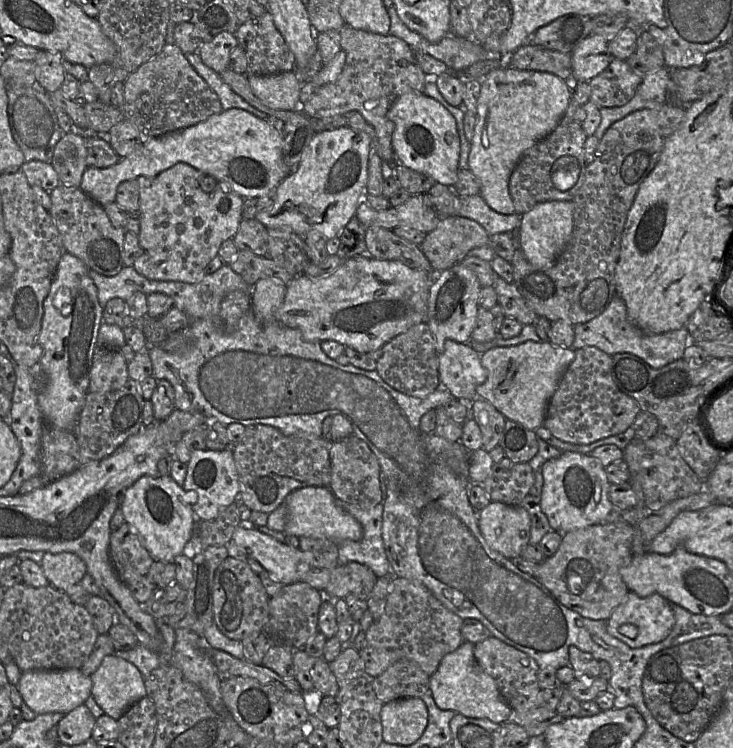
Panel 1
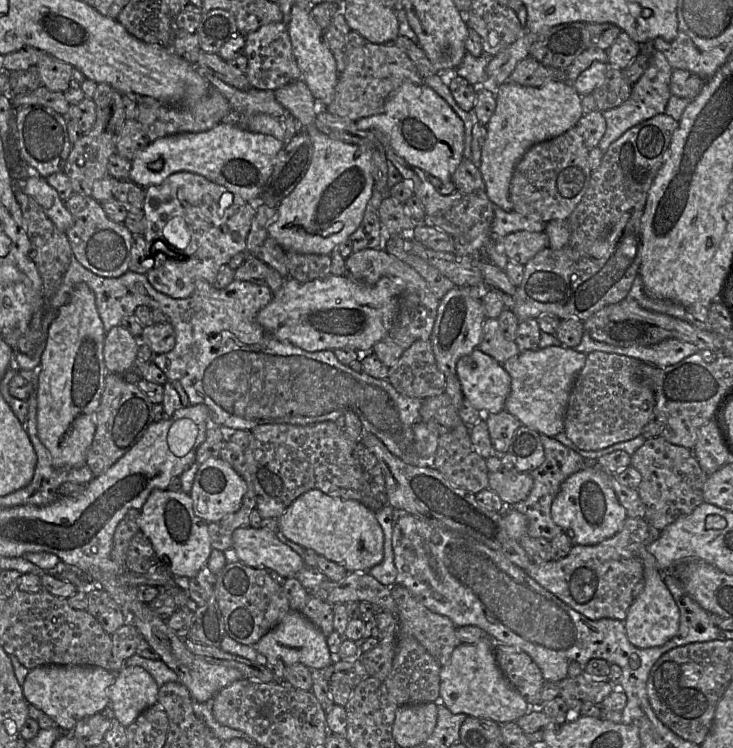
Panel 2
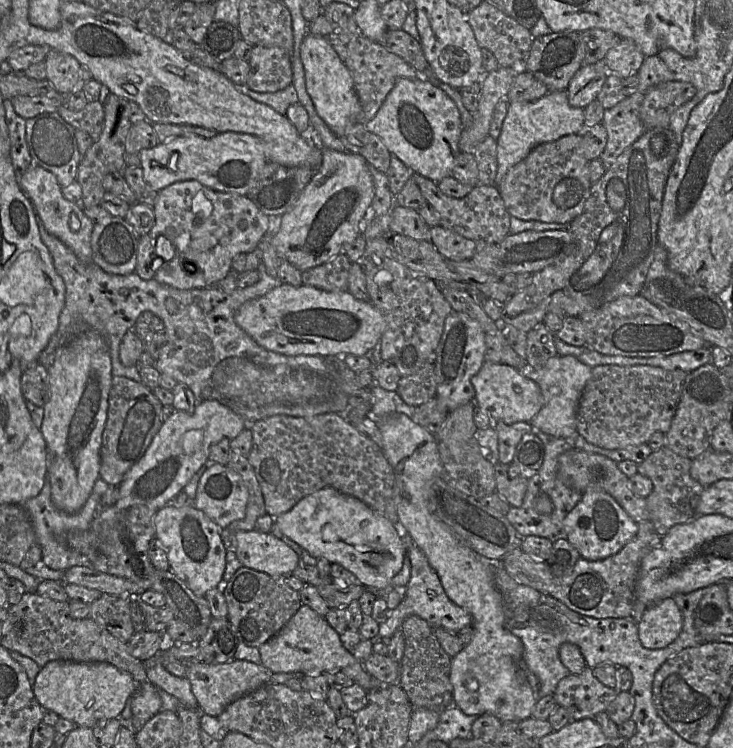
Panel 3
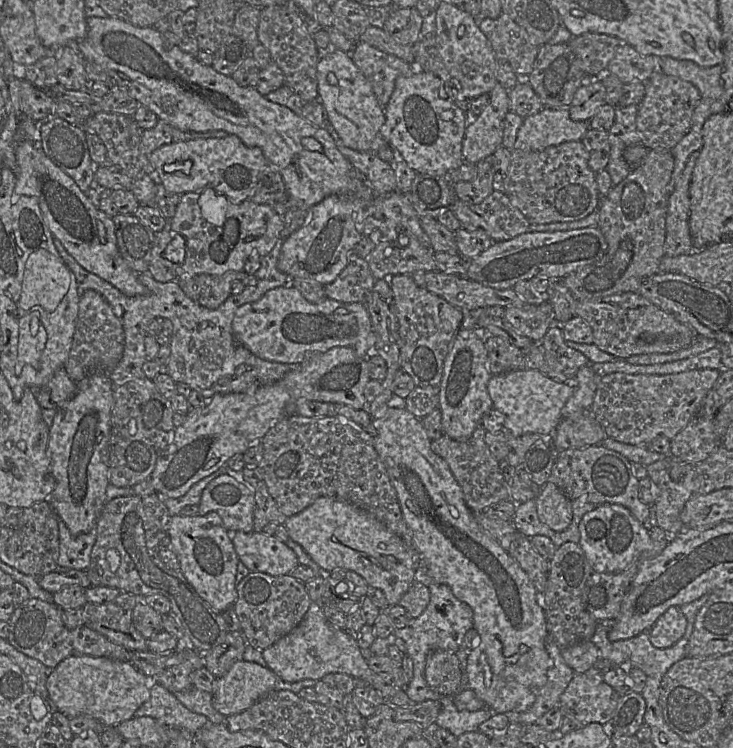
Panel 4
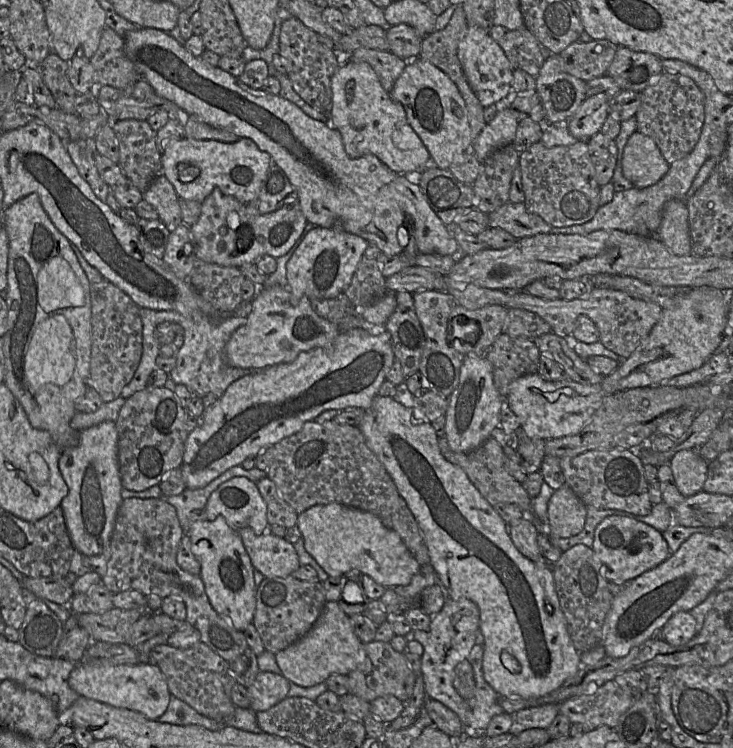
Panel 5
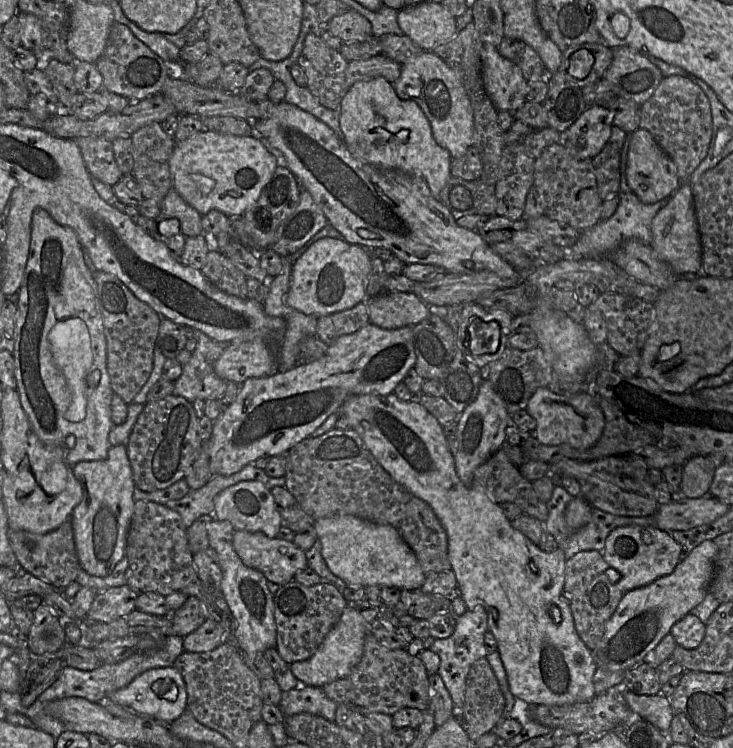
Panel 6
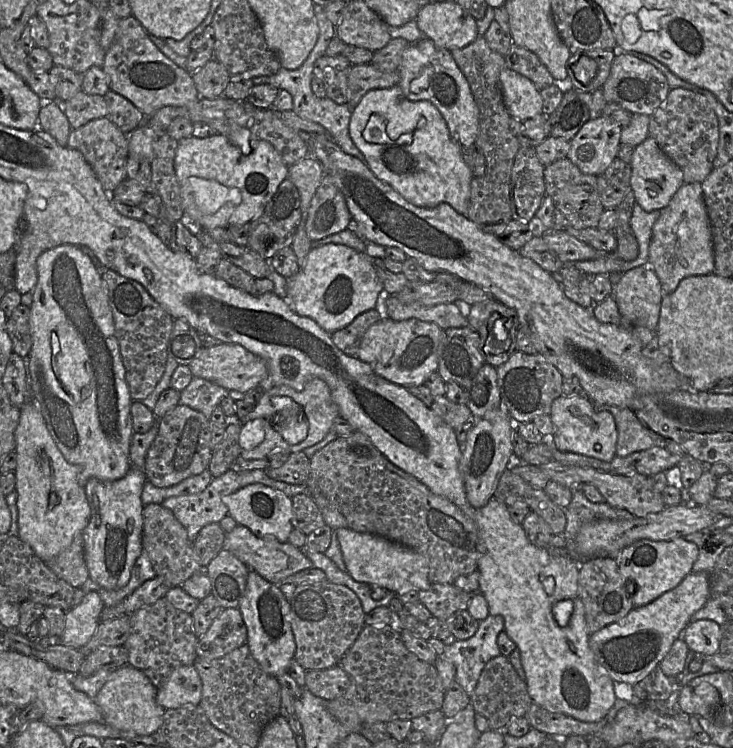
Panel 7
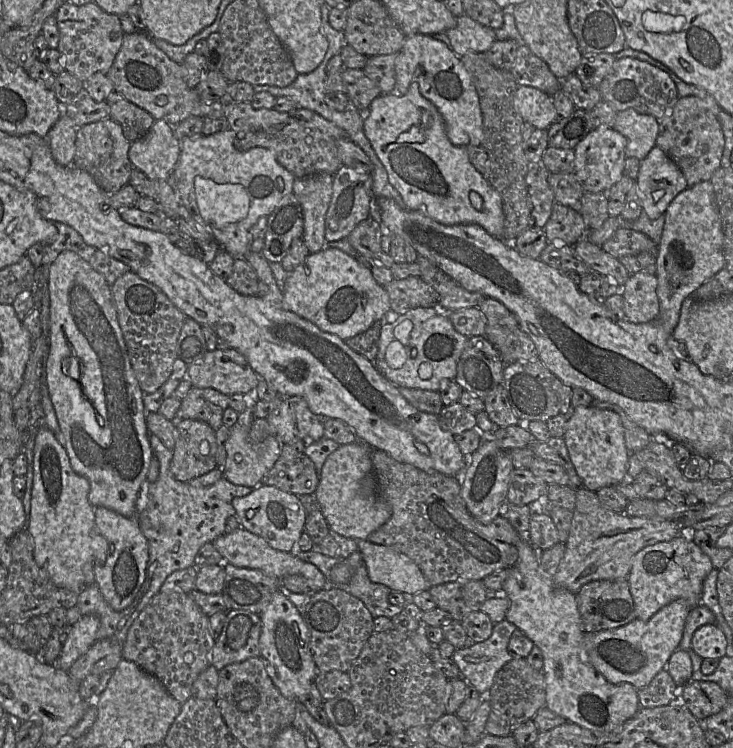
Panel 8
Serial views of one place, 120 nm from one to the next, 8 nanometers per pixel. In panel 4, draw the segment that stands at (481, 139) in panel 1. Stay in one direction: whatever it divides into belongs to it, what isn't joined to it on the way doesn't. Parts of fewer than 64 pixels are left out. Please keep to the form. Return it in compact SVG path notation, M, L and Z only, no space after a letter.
M547 108L524 118L513 150L542 151L570 141L581 141L589 130L585 121L574 121L567 108Z

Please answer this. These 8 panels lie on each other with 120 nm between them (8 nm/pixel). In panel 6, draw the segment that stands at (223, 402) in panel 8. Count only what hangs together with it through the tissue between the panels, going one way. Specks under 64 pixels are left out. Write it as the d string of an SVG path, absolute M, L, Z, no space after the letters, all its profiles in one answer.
M197 329L195 330L194 336L196 339L196 347L189 361L183 365L180 377L174 382L174 394L184 397L189 402L196 399L203 401L219 400L225 393L229 383L216 374L214 364L228 343L215 341Z

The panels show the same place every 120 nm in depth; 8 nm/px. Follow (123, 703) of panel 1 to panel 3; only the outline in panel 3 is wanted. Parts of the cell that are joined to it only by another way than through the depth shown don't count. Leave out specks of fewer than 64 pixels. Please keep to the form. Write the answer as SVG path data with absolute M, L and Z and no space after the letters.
M151 682L139 684L137 691L130 699L132 719L125 720L123 726L138 731L142 726L161 710L161 698L157 687Z

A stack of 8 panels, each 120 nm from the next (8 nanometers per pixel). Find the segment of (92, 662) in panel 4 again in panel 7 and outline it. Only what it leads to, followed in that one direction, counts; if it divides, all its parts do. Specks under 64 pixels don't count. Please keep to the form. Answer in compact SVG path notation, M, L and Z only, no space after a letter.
M193 666L176 668L157 686L156 702L165 710L197 706L201 701L202 682Z

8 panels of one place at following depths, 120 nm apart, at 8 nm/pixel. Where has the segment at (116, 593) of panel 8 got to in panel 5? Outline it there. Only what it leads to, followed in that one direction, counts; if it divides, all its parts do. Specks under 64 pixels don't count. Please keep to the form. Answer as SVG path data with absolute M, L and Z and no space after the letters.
M103 421L80 431L76 446L61 450L59 470L67 484L68 494L60 507L66 527L76 550L94 556L109 548L118 508L124 500L118 463L118 432L116 422Z

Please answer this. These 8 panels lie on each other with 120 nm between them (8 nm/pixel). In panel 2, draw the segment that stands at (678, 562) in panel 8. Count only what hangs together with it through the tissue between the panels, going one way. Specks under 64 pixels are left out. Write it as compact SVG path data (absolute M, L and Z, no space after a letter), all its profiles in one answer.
M586 468L561 484L551 505L551 517L573 544L593 545L615 535L628 516L608 481L593 468Z

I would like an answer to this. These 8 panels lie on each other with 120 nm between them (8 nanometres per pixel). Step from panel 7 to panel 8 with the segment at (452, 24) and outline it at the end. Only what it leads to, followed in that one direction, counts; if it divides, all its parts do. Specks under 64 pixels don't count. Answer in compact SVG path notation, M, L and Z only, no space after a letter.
M466 14L457 17L455 27L446 32L449 46L462 56L468 52L485 52L497 40L495 29L484 26Z

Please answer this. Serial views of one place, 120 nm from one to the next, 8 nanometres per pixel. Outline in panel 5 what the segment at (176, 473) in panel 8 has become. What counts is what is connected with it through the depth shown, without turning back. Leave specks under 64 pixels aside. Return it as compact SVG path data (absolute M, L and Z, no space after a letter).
M149 387L128 397L116 420L118 463L123 488L143 491L158 485L169 471L180 468L187 429L186 405L167 387Z

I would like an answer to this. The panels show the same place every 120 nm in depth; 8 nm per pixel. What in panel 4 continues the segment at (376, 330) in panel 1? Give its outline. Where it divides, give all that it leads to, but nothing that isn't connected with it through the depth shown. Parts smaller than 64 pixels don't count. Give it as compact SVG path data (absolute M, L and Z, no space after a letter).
M294 287L274 288L257 301L238 308L232 329L238 342L254 355L267 361L283 364L300 364L311 355L325 353L336 347L350 347L358 355L368 357L374 347L371 319L362 303L341 303L330 298L311 303Z

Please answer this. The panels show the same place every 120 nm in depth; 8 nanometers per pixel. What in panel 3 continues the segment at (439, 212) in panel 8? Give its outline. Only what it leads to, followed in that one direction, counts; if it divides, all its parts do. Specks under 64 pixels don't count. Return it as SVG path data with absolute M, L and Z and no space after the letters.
M308 33L304 37L301 45L300 56L305 72L307 92L309 93L319 116L327 124L330 130L340 137L344 134L346 127L350 127L355 123L366 123L362 120L362 108L355 91L351 73L346 64L341 61L338 54L335 52L328 38Z

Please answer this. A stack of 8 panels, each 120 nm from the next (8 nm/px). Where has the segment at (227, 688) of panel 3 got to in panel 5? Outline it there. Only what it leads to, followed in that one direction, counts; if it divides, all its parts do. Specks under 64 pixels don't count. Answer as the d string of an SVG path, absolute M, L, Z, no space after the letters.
M260 671L247 690L249 708L254 712L262 712L288 697L289 681L282 674Z

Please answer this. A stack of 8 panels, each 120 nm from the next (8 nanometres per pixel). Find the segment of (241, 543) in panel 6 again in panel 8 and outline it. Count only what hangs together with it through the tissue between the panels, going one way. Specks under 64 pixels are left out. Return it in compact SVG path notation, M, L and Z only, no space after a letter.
M244 528L222 534L214 541L214 546L223 560L236 567L260 570L280 580L286 575L301 574L310 581L310 593L325 589L329 585L324 574L314 564L299 559L291 552L273 548L262 537Z

